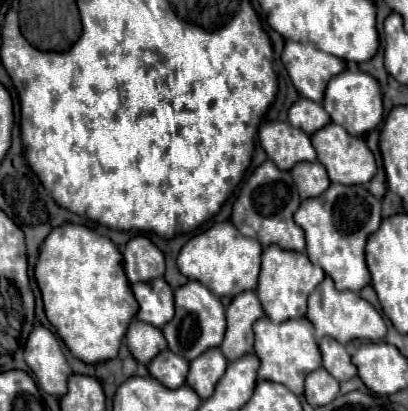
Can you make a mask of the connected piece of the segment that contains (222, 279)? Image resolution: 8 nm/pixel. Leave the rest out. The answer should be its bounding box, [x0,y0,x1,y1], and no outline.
[176,222,262,296]

